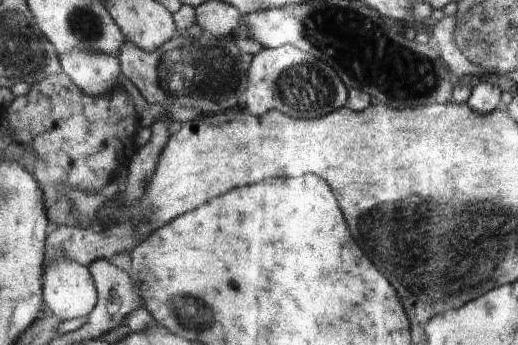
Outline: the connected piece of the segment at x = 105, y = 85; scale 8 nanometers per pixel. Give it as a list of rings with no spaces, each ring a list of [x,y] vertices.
[[[70,49],[59,56],[64,74],[67,74],[76,86],[86,94],[99,95],[119,87],[117,78],[121,73],[121,61],[118,56],[86,49]]]

